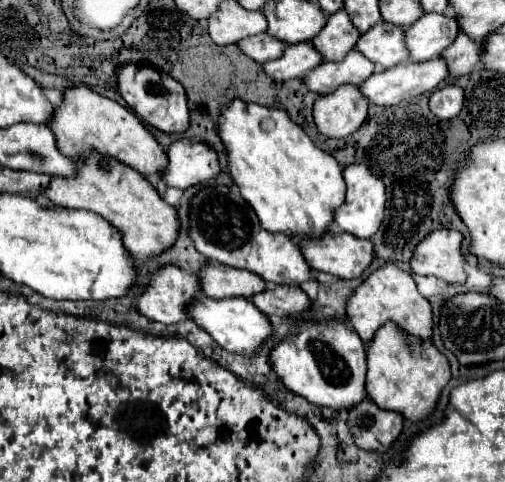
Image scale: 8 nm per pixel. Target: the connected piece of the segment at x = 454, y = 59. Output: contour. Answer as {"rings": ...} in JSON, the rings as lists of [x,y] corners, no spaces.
{"rings":[[[458,34],[456,40],[440,54],[448,66],[448,74],[464,76],[480,64],[480,42],[472,42],[466,34]]]}

